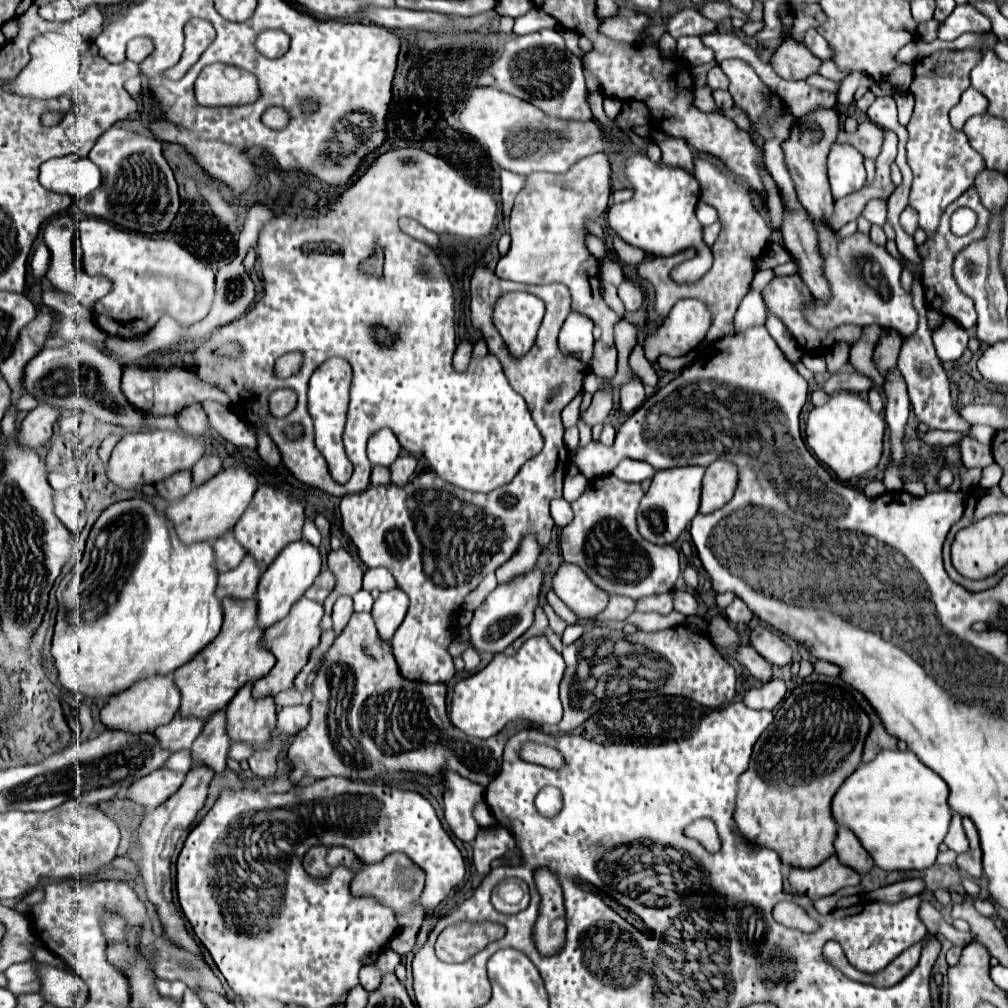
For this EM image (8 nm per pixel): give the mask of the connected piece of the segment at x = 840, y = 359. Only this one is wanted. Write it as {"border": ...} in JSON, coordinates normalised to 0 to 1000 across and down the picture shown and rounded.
{"border":[[[829,341],[827,347],[823,349],[823,353],[819,353],[819,361],[825,369],[831,369],[837,361],[841,361],[841,343]]]}

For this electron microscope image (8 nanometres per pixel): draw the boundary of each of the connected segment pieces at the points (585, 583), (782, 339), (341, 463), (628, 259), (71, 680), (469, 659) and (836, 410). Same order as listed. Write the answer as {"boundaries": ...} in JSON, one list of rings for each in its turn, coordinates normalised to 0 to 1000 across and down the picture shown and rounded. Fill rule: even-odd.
{"boundaries":[[[[558,558],[548,573],[552,591],[567,605],[575,615],[587,615],[603,599],[603,589],[595,585],[571,560]]],[[[762,312],[762,319],[760,319],[760,327],[764,329],[764,333],[770,337],[770,341],[772,341],[772,345],[778,349],[778,353],[786,359],[786,361],[790,361],[794,355],[796,355],[796,347],[792,345],[792,341],[790,341],[790,337],[786,337],[786,331],[778,325],[778,321],[770,315],[770,313],[766,313],[766,312]]],[[[327,355],[313,365],[313,369],[308,375],[308,385],[306,385],[306,409],[312,417],[313,425],[313,442],[323,452],[325,468],[335,479],[345,477],[350,469],[349,458],[341,448],[339,440],[339,429],[343,421],[343,412],[347,396],[347,377],[349,377],[349,365],[343,357],[339,355]]],[[[609,236],[609,250],[613,252],[613,256],[623,262],[623,264],[633,264],[639,256],[641,256],[641,250],[635,248],[635,246],[629,246],[625,242],[621,242],[619,238],[615,236]]],[[[141,494],[115,498],[105,504],[89,526],[79,560],[67,569],[58,585],[58,611],[52,633],[52,651],[60,679],[75,690],[113,690],[135,675],[169,669],[188,657],[220,621],[220,603],[212,591],[216,567],[210,556],[210,540],[183,542],[169,516]]],[[[464,643],[464,645],[460,645],[460,649],[458,649],[458,655],[460,655],[460,663],[466,667],[466,665],[470,665],[474,659],[476,659],[476,651],[474,651],[474,647],[470,645],[470,643]]],[[[831,387],[825,391],[823,399],[808,405],[800,419],[800,438],[810,450],[810,454],[821,460],[835,478],[843,474],[853,474],[865,466],[875,454],[875,435],[877,417],[873,411],[865,409],[861,399],[845,389]]]]}

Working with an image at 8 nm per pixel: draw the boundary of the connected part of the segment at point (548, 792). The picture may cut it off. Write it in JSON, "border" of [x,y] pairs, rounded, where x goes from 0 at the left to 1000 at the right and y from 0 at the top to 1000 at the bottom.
{"border":[[[544,780],[544,782],[538,782],[532,790],[532,802],[538,810],[552,810],[556,804],[558,804],[558,788],[554,782],[550,780]]]}

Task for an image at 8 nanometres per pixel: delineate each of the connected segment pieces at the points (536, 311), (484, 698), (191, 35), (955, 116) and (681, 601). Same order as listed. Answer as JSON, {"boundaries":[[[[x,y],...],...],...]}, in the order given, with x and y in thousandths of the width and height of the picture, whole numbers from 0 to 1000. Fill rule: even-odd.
{"boundaries":[[[[524,290],[498,292],[488,310],[488,319],[508,353],[520,353],[530,337],[540,313],[540,300]]],[[[530,631],[522,635],[510,651],[492,649],[480,665],[456,675],[450,681],[446,714],[452,722],[472,732],[492,730],[504,716],[514,712],[532,720],[554,718],[558,714],[558,698],[554,692],[558,669],[558,649],[546,641],[542,631]]],[[[198,18],[189,19],[183,27],[183,34],[184,46],[181,58],[175,65],[165,69],[165,75],[171,77],[171,79],[179,79],[194,63],[194,60],[206,48],[206,44],[210,44],[210,40],[214,38],[214,32],[212,32],[210,24]]],[[[960,87],[952,101],[942,109],[942,119],[944,119],[944,125],[954,129],[956,121],[962,117],[962,115],[968,115],[968,113],[976,113],[980,109],[980,99],[976,99],[976,93],[974,91],[968,91],[966,87]]],[[[669,585],[671,595],[669,595],[669,605],[677,607],[679,611],[688,611],[690,609],[690,593],[683,585]]]]}

